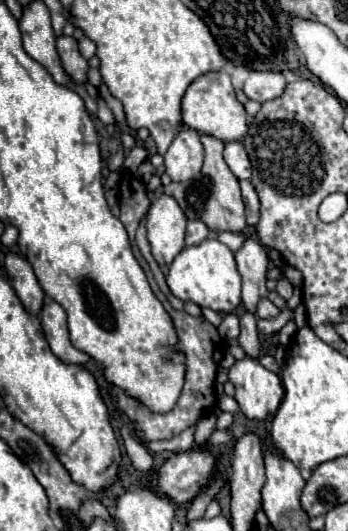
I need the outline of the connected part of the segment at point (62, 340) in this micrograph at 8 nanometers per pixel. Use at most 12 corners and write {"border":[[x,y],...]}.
{"border":[[54,300],[40,310],[46,340],[62,362],[86,364],[72,346],[66,312]]}

